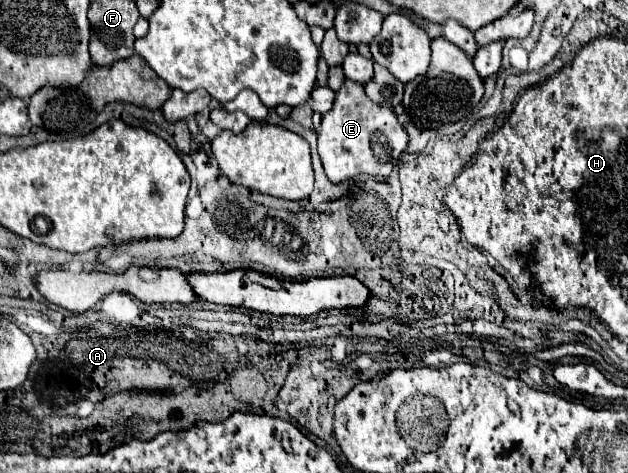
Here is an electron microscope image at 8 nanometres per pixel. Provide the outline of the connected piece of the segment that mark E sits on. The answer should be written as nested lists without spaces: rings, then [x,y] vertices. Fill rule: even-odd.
[[[344,79],[342,87],[336,91],[332,109],[322,115],[318,131],[318,153],[328,179],[334,183],[342,183],[356,175],[386,179],[406,145],[408,135],[398,123],[394,111],[370,101],[360,83]]]

